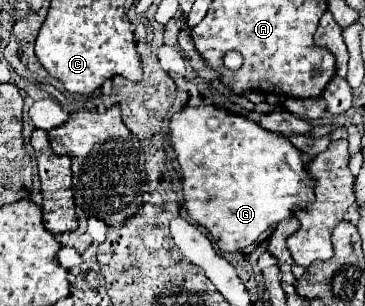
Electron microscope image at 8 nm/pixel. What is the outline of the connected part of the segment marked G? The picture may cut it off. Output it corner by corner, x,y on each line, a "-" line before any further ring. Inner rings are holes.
212,105
184,107
170,121
170,143
182,167
184,205
188,215
208,229
220,251
242,251
266,229
292,219
296,211
314,203
314,179
306,169
302,151
298,151
284,135
260,127
250,117
226,113

